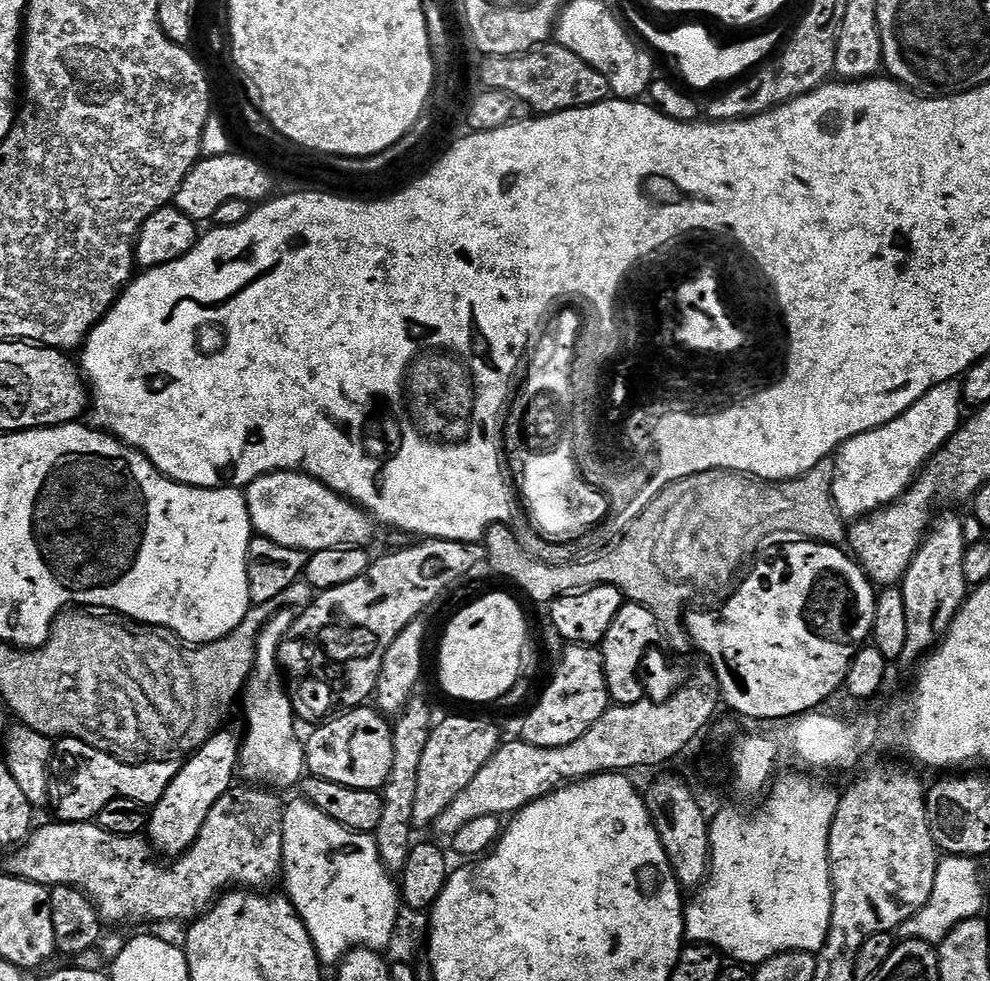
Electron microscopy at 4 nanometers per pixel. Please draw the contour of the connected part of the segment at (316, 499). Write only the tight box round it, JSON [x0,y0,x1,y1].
[246,472,374,554]

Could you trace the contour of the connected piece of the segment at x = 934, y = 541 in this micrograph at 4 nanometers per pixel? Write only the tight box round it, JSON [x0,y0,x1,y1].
[902,512,970,661]

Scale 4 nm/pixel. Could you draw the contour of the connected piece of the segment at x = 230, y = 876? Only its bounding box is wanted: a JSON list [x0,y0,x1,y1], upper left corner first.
[7,786,285,925]

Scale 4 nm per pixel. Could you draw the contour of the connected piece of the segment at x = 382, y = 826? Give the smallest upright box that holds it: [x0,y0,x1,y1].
[374,698,432,874]

